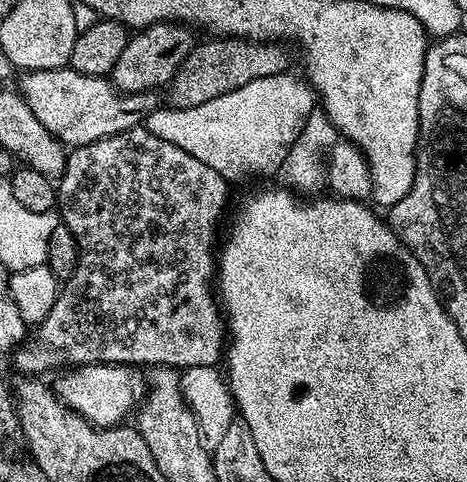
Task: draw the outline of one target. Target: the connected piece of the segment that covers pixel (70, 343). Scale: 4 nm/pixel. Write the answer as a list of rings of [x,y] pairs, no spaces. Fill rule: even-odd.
[[[137,126],[137,127],[134,127],[134,128],[131,128],[131,129],[130,129],[130,130],[126,130],[126,131],[125,131],[125,132],[119,132],[119,133],[118,133],[118,134],[114,134],[114,135],[113,135],[113,136],[107,136],[107,137],[106,137],[106,138],[102,138],[102,139],[101,139],[101,140],[99,140],[99,141],[98,141],[98,142],[90,142],[90,143],[89,143],[89,144],[87,144],[87,145],[86,145],[86,146],[78,146],[78,147],[77,147],[77,148],[73,148],[73,149],[71,149],[71,151],[69,151],[69,152],[68,152],[68,153],[67,153],[67,156],[66,156],[66,159],[65,159],[65,161],[64,161],[64,173],[63,173],[63,174],[62,174],[62,175],[60,175],[60,176],[59,176],[59,177],[58,177],[58,216],[59,216],[59,219],[60,219],[60,220],[61,220],[61,221],[62,221],[62,224],[63,224],[63,225],[64,225],[64,226],[66,226],[66,227],[68,227],[68,228],[69,228],[69,230],[70,230],[70,234],[72,234],[72,235],[73,235],[73,236],[74,236],[74,242],[75,242],[75,243],[76,243],[76,244],[77,244],[77,264],[76,264],[76,269],[75,269],[75,270],[74,270],[74,272],[73,272],[73,274],[72,274],[72,276],[71,276],[71,277],[69,277],[69,278],[68,278],[68,279],[67,279],[67,280],[65,280],[65,281],[63,281],[63,284],[62,284],[62,287],[61,287],[61,289],[60,289],[60,292],[59,292],[59,293],[58,293],[58,295],[57,295],[57,296],[56,296],[56,301],[55,301],[55,302],[54,302],[54,306],[52,306],[52,307],[51,307],[51,308],[50,308],[50,314],[46,314],[46,318],[45,318],[45,319],[44,319],[44,321],[42,321],[42,323],[41,323],[41,324],[40,324],[40,325],[39,325],[39,326],[38,326],[38,327],[37,327],[37,328],[36,328],[36,329],[35,329],[35,332],[36,332],[36,337],[34,337],[34,338],[33,338],[33,340],[28,340],[28,341],[26,341],[26,342],[25,342],[25,344],[24,344],[24,345],[22,345],[22,346],[21,346],[21,348],[20,348],[20,349],[18,349],[18,350],[17,350],[17,352],[16,352],[16,368],[17,368],[17,370],[18,370],[18,371],[20,371],[20,372],[24,372],[24,373],[20,373],[20,374],[44,374],[44,373],[40,373],[40,372],[48,372],[48,371],[50,371],[50,370],[51,370],[51,368],[52,368],[52,360],[65,360],[65,362],[66,362],[66,363],[68,363],[68,366],[79,366],[79,365],[82,365],[82,364],[131,364],[131,365],[133,365],[133,366],[145,366],[145,365],[144,365],[144,364],[148,364],[148,365],[147,365],[147,366],[159,366],[159,367],[162,367],[162,368],[174,368],[174,369],[177,369],[177,370],[183,370],[183,369],[186,369],[186,368],[193,368],[193,367],[194,367],[194,366],[216,366],[216,365],[219,365],[219,364],[220,364],[220,363],[221,363],[221,360],[222,360],[222,357],[223,357],[223,356],[224,356],[224,355],[225,355],[225,352],[226,352],[226,324],[225,324],[225,321],[224,321],[224,320],[223,320],[223,319],[222,319],[222,316],[221,316],[221,313],[220,313],[220,312],[219,312],[219,311],[218,311],[218,296],[217,296],[217,293],[216,293],[216,292],[215,292],[215,291],[214,291],[214,277],[215,277],[215,276],[216,276],[216,275],[217,275],[217,272],[218,272],[218,260],[217,260],[217,257],[216,257],[216,256],[215,256],[215,255],[214,255],[214,248],[213,248],[213,252],[212,252],[212,231],[214,231],[214,230],[215,230],[215,228],[216,228],[216,223],[218,223],[218,222],[219,222],[219,220],[220,220],[220,215],[222,215],[222,214],[223,214],[223,212],[224,212],[224,207],[226,207],[226,206],[227,206],[227,204],[228,204],[228,184],[229,184],[229,181],[228,181],[228,180],[227,180],[227,179],[226,179],[226,178],[225,178],[225,177],[224,177],[224,175],[222,175],[222,173],[221,173],[221,172],[219,172],[219,171],[218,171],[218,170],[214,170],[214,169],[213,169],[213,168],[211,168],[211,167],[210,167],[210,166],[206,166],[206,162],[198,162],[198,158],[194,158],[194,154],[186,154],[186,150],[178,150],[178,146],[174,146],[174,142],[166,142],[166,141],[165,141],[165,140],[163,140],[163,139],[162,139],[162,138],[158,138],[158,134],[154,134],[154,133],[153,133],[153,132],[152,132],[152,131],[151,131],[151,130],[150,130],[150,129],[149,129],[149,128],[147,128],[147,126]]]

